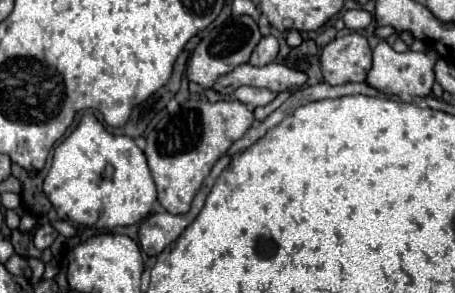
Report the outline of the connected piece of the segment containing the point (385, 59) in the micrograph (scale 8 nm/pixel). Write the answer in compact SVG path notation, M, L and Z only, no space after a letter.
M380 40L380 44L374 48L374 64L372 70L366 76L366 84L376 88L382 94L410 94L410 96L428 96L432 92L434 84L434 66L438 62L438 54L428 48L424 52L396 52L386 40Z

